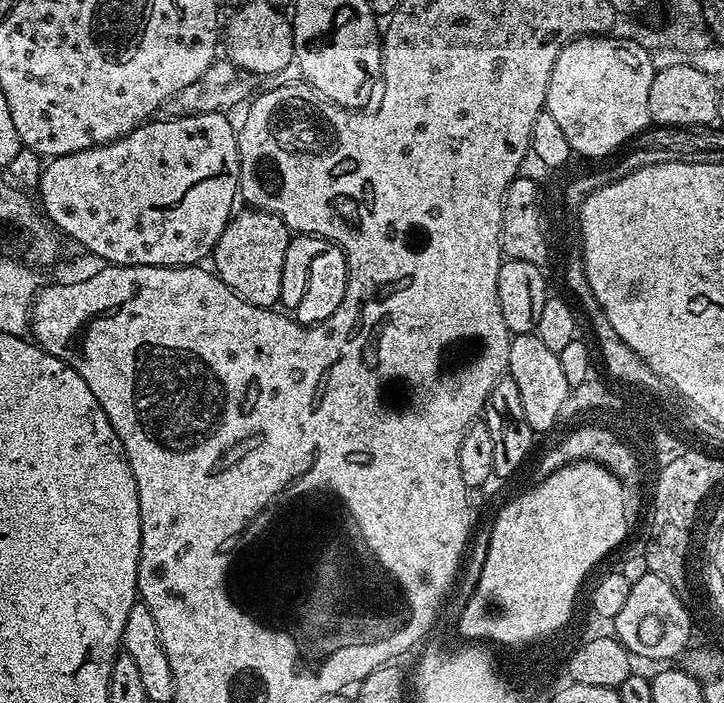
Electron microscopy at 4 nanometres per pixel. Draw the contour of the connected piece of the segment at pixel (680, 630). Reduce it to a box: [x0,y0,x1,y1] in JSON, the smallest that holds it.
[614,571,694,662]

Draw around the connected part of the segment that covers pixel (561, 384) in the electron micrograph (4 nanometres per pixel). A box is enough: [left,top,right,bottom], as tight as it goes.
[507,334,570,433]

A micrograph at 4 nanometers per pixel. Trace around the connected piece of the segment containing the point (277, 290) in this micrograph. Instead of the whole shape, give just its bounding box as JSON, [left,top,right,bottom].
[210,211,290,309]

